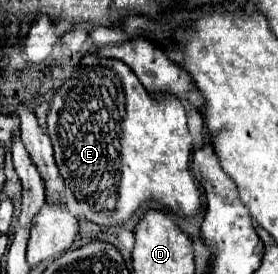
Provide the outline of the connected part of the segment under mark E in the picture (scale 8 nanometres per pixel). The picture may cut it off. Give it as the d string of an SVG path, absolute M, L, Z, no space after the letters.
M104 59L100 65L96 67L78 67L72 77L62 85L62 89L56 91L56 95L50 101L50 111L48 111L48 135L52 139L54 145L54 159L56 165L60 169L60 175L66 179L68 189L74 193L74 197L78 199L82 213L88 221L98 223L98 225L106 225L106 227L116 227L122 225L126 221L130 221L134 217L136 211L146 209L150 201L156 201L160 205L160 209L170 209L174 213L184 213L186 217L196 215L202 209L202 199L200 199L200 191L198 185L194 181L194 177L190 175L190 149L192 149L192 137L188 133L188 125L186 125L186 109L184 105L172 97L172 95L160 95L160 97L150 97L148 91L142 87L142 83L138 81L138 77L134 75L134 71L130 71L128 65L122 65L116 59Z

